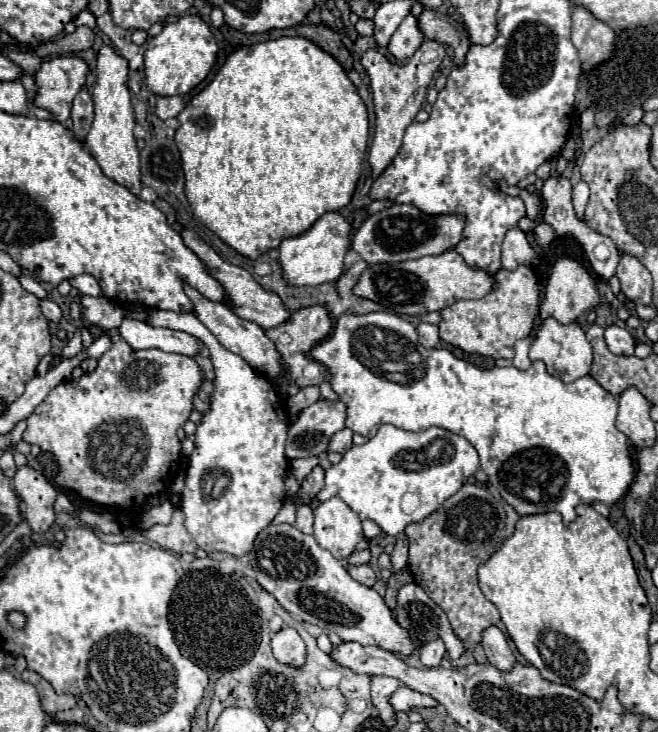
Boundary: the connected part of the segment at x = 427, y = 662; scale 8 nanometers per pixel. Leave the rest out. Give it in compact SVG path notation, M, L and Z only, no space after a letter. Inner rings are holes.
M440 640L436 642L428 642L426 646L420 648L420 662L426 666L426 668L436 668L440 666L440 660L444 656L444 644Z

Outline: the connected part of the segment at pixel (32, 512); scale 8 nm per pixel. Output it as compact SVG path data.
M28 464L16 468L12 486L26 506L24 516L28 526L34 532L48 532L56 522L54 500L58 496L58 490Z

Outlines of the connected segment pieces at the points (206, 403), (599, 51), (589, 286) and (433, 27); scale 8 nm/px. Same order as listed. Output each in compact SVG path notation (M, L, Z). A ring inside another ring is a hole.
M204 380L202 388L198 390L198 394L194 396L194 408L200 412L200 414L206 414L210 410L210 394L214 390L214 384L210 380Z
M572 8L572 42L578 48L582 70L590 72L596 66L604 64L614 54L616 32L596 20L586 8Z
M560 258L552 268L552 274L550 274L550 280L548 280L548 286L546 286L546 298L540 306L540 316L542 318L552 316L558 322L568 324L568 322L574 322L586 310L596 308L600 304L606 304L606 302L600 300L600 294L594 288L594 280L588 274L588 270L584 268L584 264L574 260L574 258Z
M424 8L424 12L416 20L418 20L418 28L424 34L424 38L452 46L456 52L454 64L456 66L464 64L470 42L468 42L468 34L466 34L466 28L462 22L454 20L448 14L438 14L428 8Z

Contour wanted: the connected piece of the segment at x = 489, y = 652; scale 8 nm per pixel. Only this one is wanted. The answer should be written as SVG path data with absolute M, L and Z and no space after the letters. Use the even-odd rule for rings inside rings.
M488 626L482 632L482 648L486 652L486 658L492 666L496 666L498 670L510 670L516 664L516 658L508 646L506 636L502 634L502 630L498 626Z

